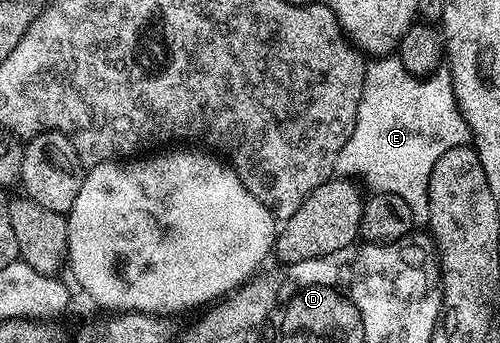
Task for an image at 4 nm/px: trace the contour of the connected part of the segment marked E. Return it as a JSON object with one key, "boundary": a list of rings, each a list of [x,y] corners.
{"boundary":[[[385,54],[380,58],[370,59],[365,65],[363,98],[359,98],[359,114],[355,118],[355,130],[351,130],[351,138],[347,138],[347,146],[343,146],[343,150],[339,150],[336,175],[341,178],[358,178],[357,176],[363,176],[369,180],[373,192],[399,194],[399,198],[403,198],[403,202],[407,202],[407,206],[411,206],[414,225],[425,226],[428,225],[429,222],[429,179],[431,178],[433,167],[439,162],[439,158],[443,158],[443,154],[447,154],[452,148],[468,145],[470,140],[471,131],[469,124],[465,121],[460,106],[457,105],[457,98],[453,93],[453,79],[449,76],[448,71],[438,70],[434,72],[432,76],[418,78],[412,76],[412,74],[401,65],[396,55]]]}

